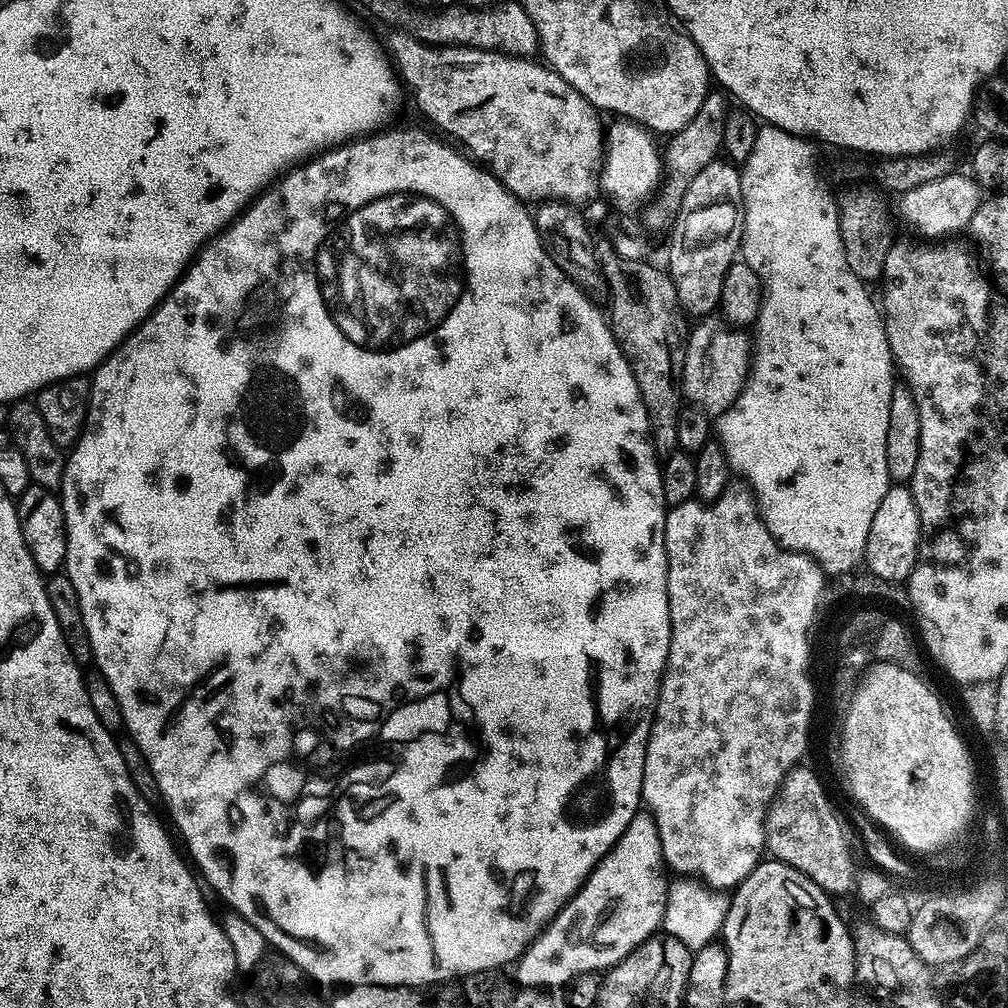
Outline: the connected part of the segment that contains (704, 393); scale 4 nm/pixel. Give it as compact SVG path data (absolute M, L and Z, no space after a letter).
M704 318L699 321L696 329L691 329L686 340L686 351L684 354L684 378L682 381L682 392L687 403L691 407L701 411L709 418L719 418L721 414L738 398L738 394L744 389L744 381L750 363L750 340L744 337L745 333L733 330L731 327L719 324L716 318Z

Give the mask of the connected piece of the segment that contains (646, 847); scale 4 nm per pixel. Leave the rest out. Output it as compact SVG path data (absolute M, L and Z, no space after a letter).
M637 811L636 817L634 817L626 826L626 830L618 838L616 845L614 845L613 848L611 848L611 850L608 851L602 859L600 859L596 869L592 871L588 876L588 879L584 881L583 886L576 891L575 896L573 896L572 899L564 905L564 909L562 909L561 912L559 912L559 914L557 914L557 916L548 923L547 928L545 928L535 940L533 940L530 947L524 951L523 956L521 956L519 960L515 961L514 969L516 968L517 976L515 976L515 979L527 988L536 987L556 990L561 987L559 984L564 984L563 986L571 985L572 981L575 980L578 974L582 974L583 972L607 970L611 968L613 964L617 964L619 960L625 960L627 956L642 943L643 940L647 940L649 936L653 935L653 933L655 933L657 929L663 925L664 907L668 904L668 886L670 883L670 876L667 876L667 874L669 875L664 863L664 851L662 850L660 835L656 829L656 820L652 817L651 811Z

